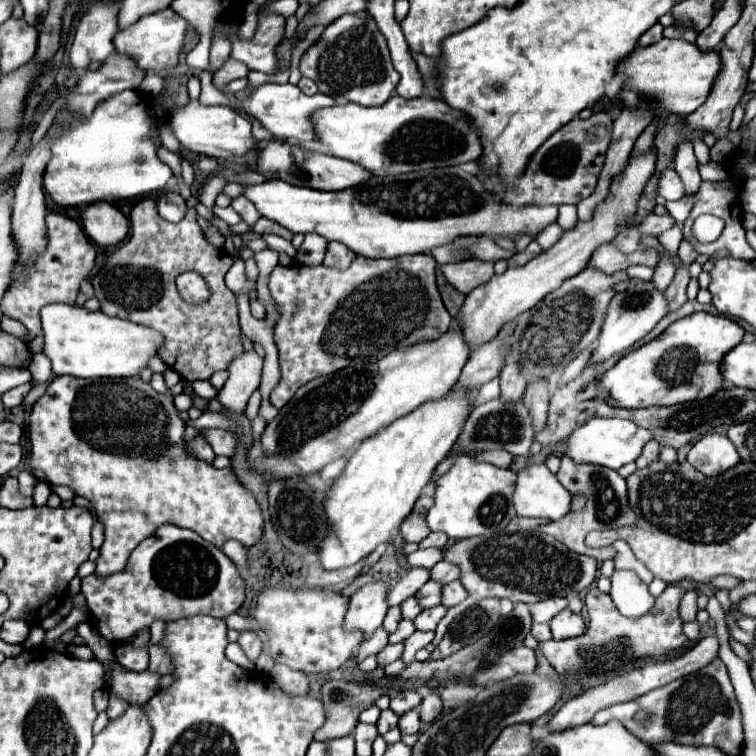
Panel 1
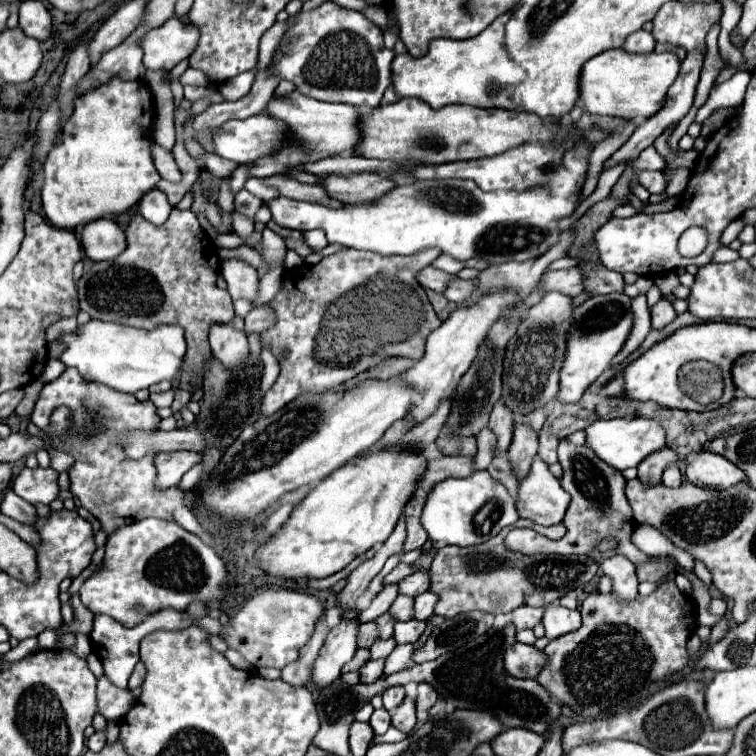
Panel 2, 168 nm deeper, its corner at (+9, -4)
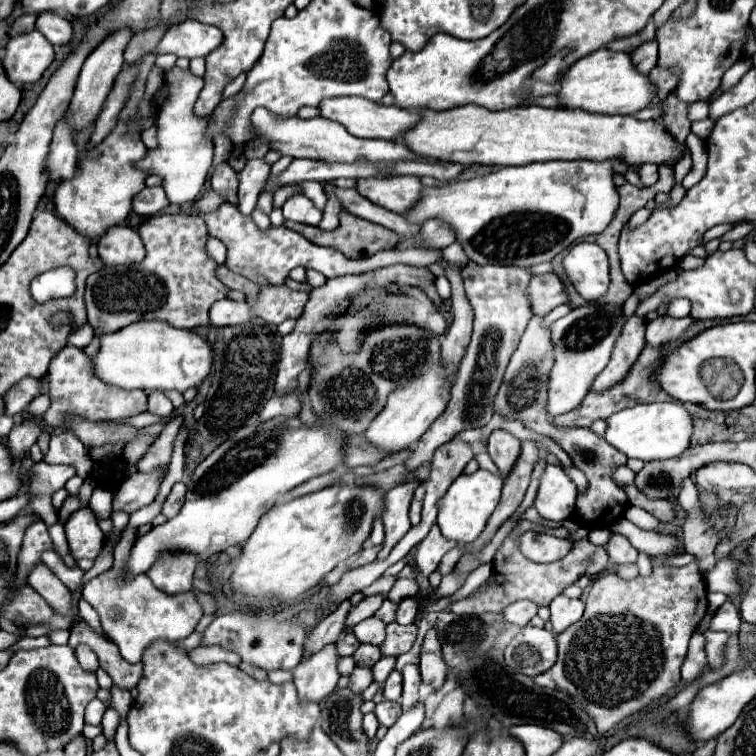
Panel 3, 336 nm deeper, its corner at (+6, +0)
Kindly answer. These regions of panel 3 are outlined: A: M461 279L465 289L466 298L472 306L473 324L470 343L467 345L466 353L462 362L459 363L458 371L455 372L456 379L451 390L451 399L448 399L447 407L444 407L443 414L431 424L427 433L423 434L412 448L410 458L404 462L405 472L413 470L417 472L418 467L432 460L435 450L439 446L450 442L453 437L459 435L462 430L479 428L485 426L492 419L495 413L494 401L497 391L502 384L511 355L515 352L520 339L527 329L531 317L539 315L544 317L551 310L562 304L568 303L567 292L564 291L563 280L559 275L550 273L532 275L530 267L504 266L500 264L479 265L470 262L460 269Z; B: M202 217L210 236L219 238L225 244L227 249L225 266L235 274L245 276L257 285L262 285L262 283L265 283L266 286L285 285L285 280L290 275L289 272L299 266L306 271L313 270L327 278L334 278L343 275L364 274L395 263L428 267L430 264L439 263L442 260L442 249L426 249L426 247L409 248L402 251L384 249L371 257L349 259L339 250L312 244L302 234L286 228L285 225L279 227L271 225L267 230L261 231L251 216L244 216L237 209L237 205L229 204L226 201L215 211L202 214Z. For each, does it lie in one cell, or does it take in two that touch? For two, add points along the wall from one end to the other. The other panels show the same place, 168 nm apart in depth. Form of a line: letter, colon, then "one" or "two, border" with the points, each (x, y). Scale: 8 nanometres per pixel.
A: two, border (532, 275), (526, 291), (530, 299), (530, 308), (533, 315)
B: one

